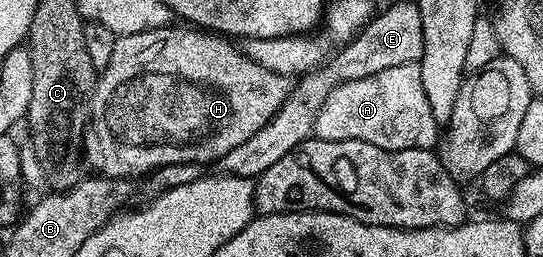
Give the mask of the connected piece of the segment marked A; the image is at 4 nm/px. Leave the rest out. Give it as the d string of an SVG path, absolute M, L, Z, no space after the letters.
M417 63L392 66L371 77L357 78L340 83L324 99L314 123L314 136L323 140L361 140L378 145L388 151L399 149L423 148L430 150L439 141L439 124L431 113L427 95L423 90L421 69Z

